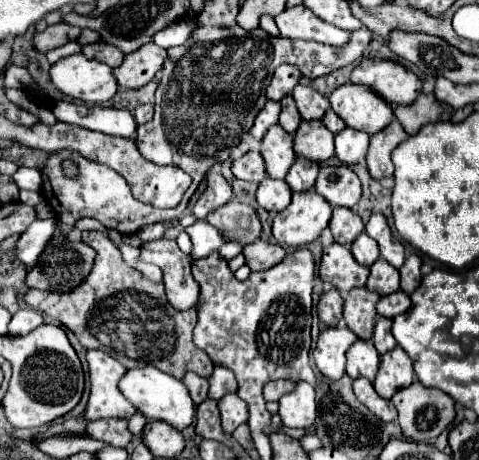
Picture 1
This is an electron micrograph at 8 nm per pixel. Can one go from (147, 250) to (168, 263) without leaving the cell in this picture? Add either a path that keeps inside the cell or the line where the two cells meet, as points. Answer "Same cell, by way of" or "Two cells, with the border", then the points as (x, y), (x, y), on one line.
Same cell, by way of (156, 256)

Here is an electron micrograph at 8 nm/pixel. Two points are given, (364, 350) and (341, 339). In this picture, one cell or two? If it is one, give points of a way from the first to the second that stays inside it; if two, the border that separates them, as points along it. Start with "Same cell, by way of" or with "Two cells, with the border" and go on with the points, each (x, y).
Two cells, with the border (346, 375), (346, 353), (348, 352), (348, 349), (359, 338)

